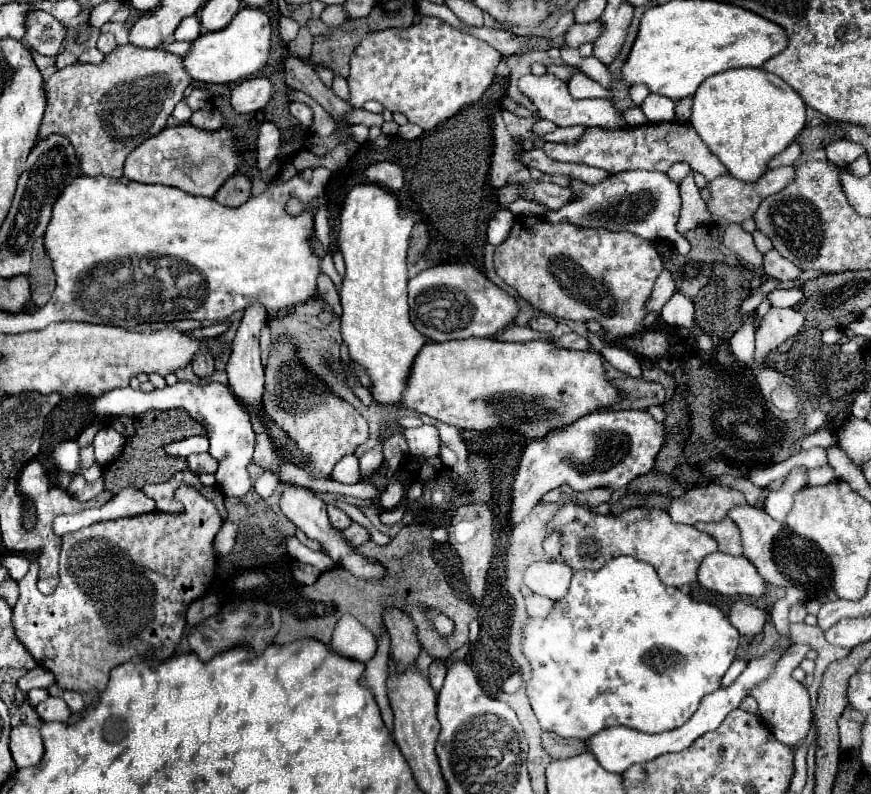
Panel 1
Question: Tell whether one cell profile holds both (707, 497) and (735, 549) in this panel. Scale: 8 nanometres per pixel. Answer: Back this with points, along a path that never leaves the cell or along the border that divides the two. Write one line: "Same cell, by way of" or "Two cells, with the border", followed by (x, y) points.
Two cells, with the border (695, 526), (697, 523), (721, 522), (722, 520), (728, 519), (729, 517)

